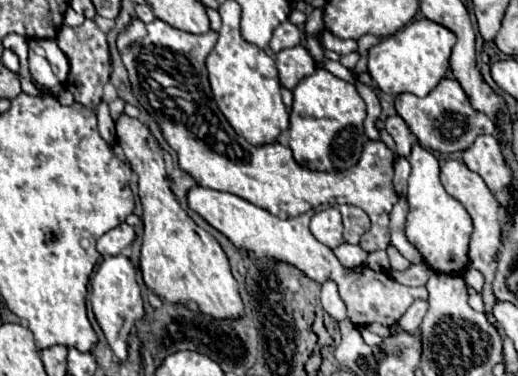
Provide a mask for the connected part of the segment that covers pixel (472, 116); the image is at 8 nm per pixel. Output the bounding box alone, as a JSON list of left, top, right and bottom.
[395,79,497,155]

